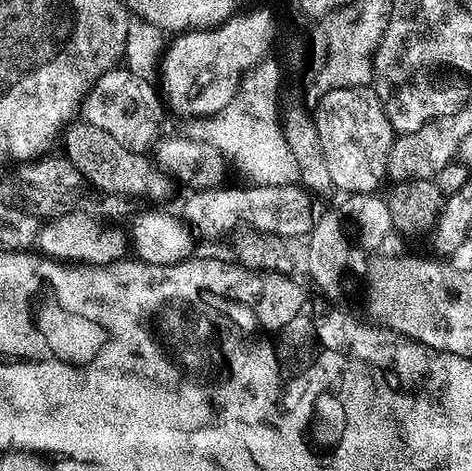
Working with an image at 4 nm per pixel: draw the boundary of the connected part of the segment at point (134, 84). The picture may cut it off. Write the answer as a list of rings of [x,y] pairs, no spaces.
[[[126,69],[107,71],[84,98],[83,118],[90,125],[102,129],[102,133],[114,137],[114,141],[118,141],[118,145],[122,145],[126,150],[147,152],[147,147],[151,148],[157,142],[161,134],[160,118],[164,113],[166,115],[161,96],[157,88],[154,89],[152,86],[149,80],[134,77],[134,73]]]

